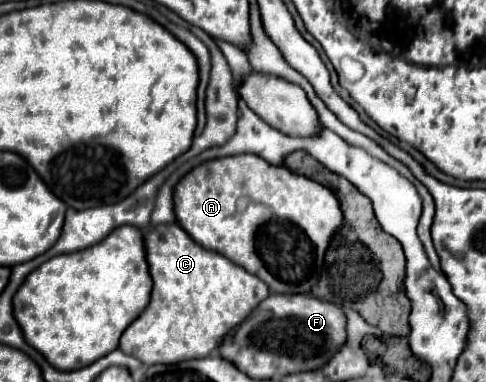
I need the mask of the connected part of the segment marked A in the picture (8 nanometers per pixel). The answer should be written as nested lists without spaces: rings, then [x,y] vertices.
[[[254,154],[226,156],[204,162],[204,166],[196,166],[174,188],[174,210],[178,224],[200,246],[230,258],[234,264],[262,278],[262,282],[270,286],[270,292],[280,294],[314,294],[330,240],[344,222],[338,200],[330,190],[326,190],[326,186],[306,176],[298,176],[286,166],[266,164]]]

